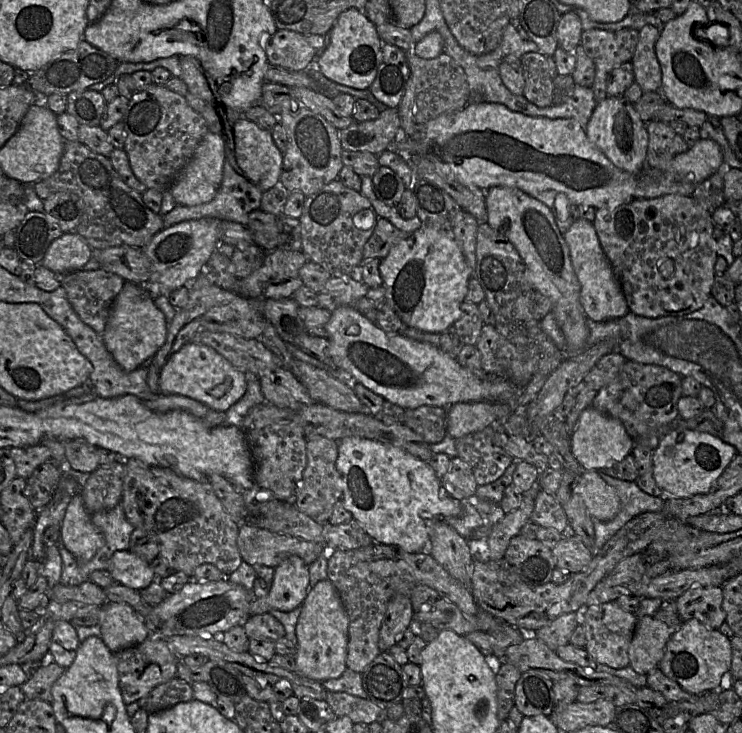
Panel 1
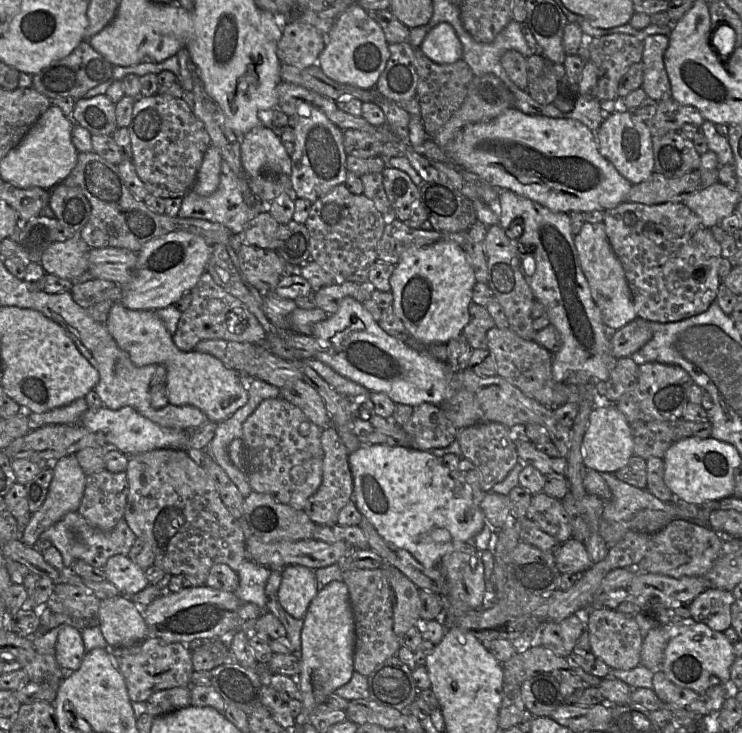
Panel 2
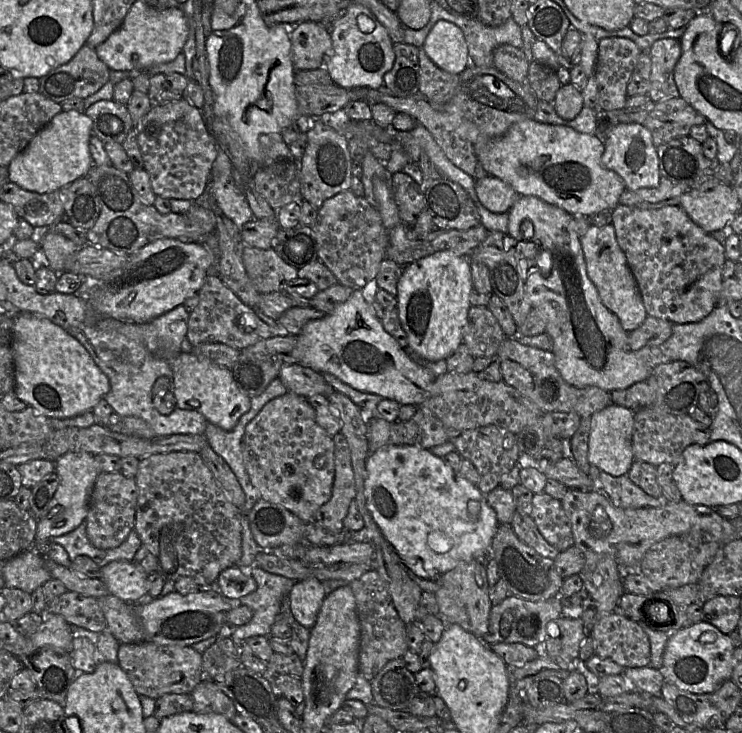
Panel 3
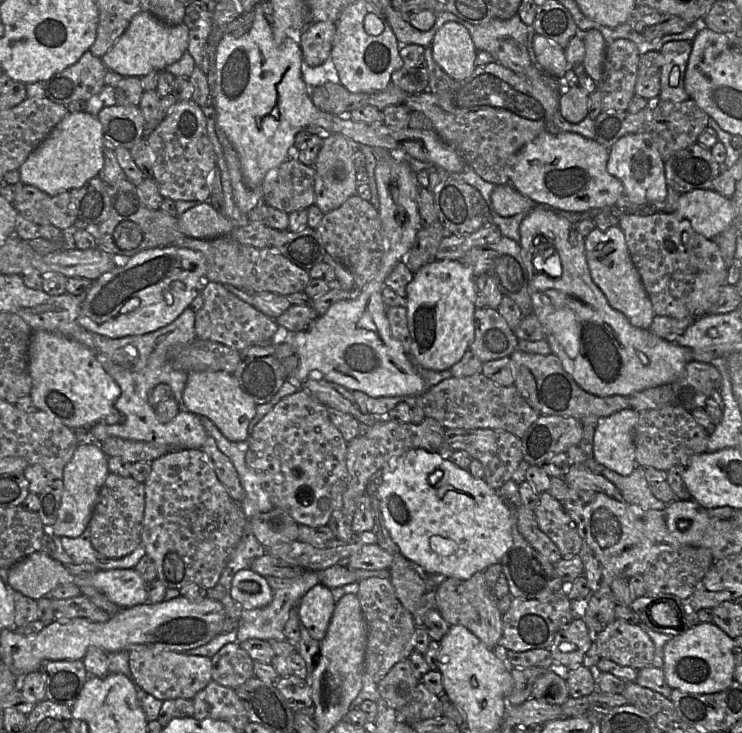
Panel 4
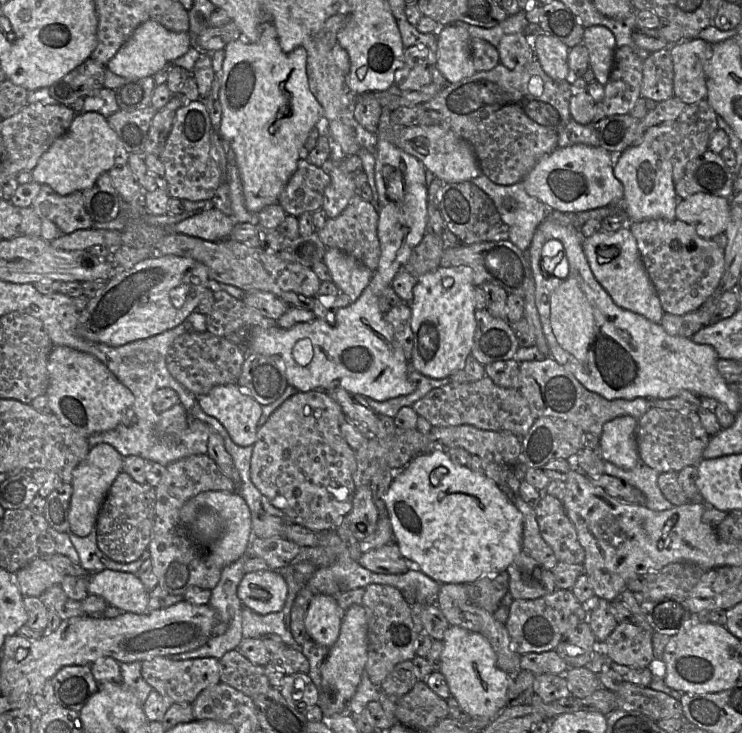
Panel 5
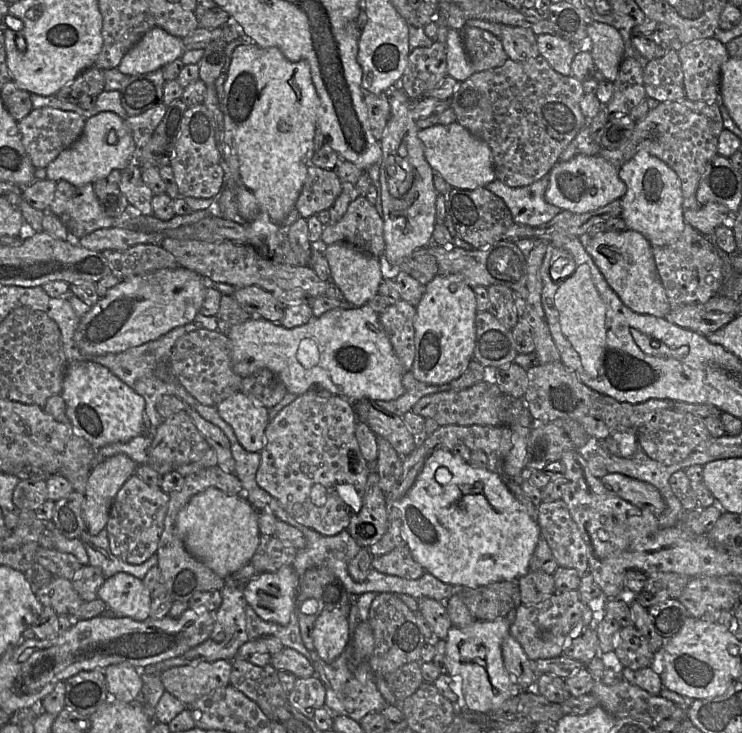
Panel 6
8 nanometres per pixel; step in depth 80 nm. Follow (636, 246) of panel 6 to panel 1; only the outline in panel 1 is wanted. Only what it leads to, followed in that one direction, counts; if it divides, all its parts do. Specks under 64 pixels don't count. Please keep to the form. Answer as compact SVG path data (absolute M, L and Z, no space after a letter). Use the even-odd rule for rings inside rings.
M576 219L564 239L570 250L572 265L580 284L580 303L586 316L592 321L620 318L630 310L621 286L599 242L592 222Z

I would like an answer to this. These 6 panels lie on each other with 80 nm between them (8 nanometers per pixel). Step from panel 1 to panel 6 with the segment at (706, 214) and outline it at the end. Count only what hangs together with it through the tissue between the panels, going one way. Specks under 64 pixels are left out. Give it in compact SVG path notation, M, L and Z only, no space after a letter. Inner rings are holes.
M686 223L681 237L667 246L652 246L660 280L671 307L707 302L717 295L723 284L723 260L708 237Z

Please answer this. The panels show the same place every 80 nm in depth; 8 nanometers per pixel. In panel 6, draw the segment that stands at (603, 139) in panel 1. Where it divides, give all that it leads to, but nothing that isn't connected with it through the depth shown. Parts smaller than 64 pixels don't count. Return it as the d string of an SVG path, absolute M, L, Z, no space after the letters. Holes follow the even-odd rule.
M639 151L632 159L618 169L618 176L627 187L622 201L621 218L627 229L642 234L652 246L667 246L675 243L682 235L686 222L683 217L685 201L681 181L673 169L661 159L646 151Z

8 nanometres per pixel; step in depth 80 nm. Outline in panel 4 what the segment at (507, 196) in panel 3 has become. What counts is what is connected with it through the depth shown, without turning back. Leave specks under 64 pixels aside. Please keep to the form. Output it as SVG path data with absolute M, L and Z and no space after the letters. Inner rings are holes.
M510 184L497 185L491 195L492 210L504 217L528 213L536 203Z

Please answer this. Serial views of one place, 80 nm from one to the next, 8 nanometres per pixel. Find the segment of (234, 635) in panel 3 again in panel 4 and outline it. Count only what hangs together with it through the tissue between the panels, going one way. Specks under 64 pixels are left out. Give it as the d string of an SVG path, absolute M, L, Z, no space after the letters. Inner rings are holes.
M307 570L294 578L267 576L266 580L273 591L273 599L269 605L263 608L242 609L241 620L237 628L237 643L243 643L248 639L286 640L284 627L289 620L291 611L298 606L300 599L306 592L320 584L318 572Z

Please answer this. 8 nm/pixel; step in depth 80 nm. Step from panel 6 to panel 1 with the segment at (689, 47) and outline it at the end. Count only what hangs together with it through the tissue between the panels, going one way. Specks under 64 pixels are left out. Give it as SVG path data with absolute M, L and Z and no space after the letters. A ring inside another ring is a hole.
M645 25L639 31L639 40L631 59L634 72L634 82L644 92L660 91L662 72L655 53L655 44L660 36L660 30L651 25Z

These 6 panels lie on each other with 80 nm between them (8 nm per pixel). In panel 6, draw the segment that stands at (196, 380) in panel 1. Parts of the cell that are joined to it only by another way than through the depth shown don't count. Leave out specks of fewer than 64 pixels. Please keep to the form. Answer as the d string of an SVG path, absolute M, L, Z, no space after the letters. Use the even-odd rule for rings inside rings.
M238 391L220 402L217 406L219 415L234 430L241 446L249 452L260 452L265 445L265 429L269 424L268 408L254 397Z

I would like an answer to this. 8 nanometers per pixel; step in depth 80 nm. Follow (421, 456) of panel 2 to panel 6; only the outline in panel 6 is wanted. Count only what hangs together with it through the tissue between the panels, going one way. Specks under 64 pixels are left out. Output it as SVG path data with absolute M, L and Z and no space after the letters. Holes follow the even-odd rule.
M443 449L434 451L428 457L411 489L405 496L397 500L397 509L401 519L401 536L415 561L418 562L426 572L452 586L480 587L493 582L519 579L529 572L530 561L541 537L538 522L530 517L526 507L515 498L499 474L491 472L488 469L476 468L461 457Z

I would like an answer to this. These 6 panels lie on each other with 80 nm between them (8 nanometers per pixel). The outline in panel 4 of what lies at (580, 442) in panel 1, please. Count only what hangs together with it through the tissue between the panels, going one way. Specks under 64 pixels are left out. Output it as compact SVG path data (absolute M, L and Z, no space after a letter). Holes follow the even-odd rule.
M626 408L608 417L602 417L595 425L593 458L604 467L622 475L630 475L637 466L635 459L634 428L638 411Z

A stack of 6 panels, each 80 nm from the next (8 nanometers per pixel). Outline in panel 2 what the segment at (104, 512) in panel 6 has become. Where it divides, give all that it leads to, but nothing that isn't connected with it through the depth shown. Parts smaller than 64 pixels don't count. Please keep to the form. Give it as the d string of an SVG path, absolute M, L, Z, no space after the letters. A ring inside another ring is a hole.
M75 454L53 463L54 476L42 507L31 515L21 542L33 547L40 535L60 521L66 514L77 512L83 498L87 475Z

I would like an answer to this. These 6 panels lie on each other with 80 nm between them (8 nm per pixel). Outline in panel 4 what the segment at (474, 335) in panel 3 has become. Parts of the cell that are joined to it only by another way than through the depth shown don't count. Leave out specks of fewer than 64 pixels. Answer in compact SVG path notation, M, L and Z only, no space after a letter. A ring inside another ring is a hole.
M484 307L474 312L474 339L469 350L482 363L510 355L518 348L518 338L497 310Z

